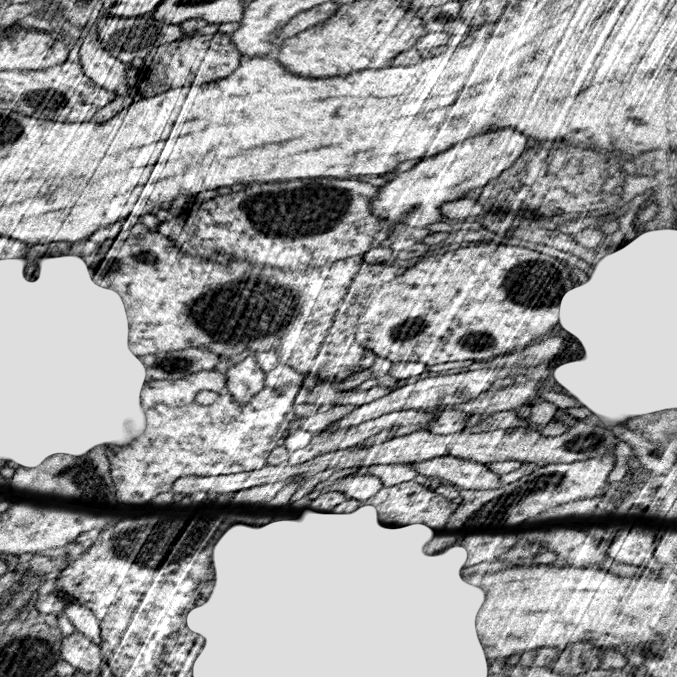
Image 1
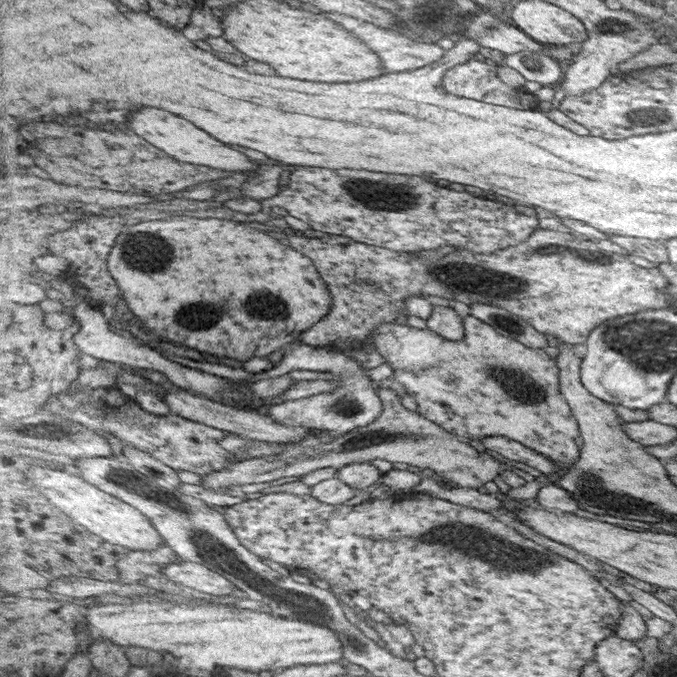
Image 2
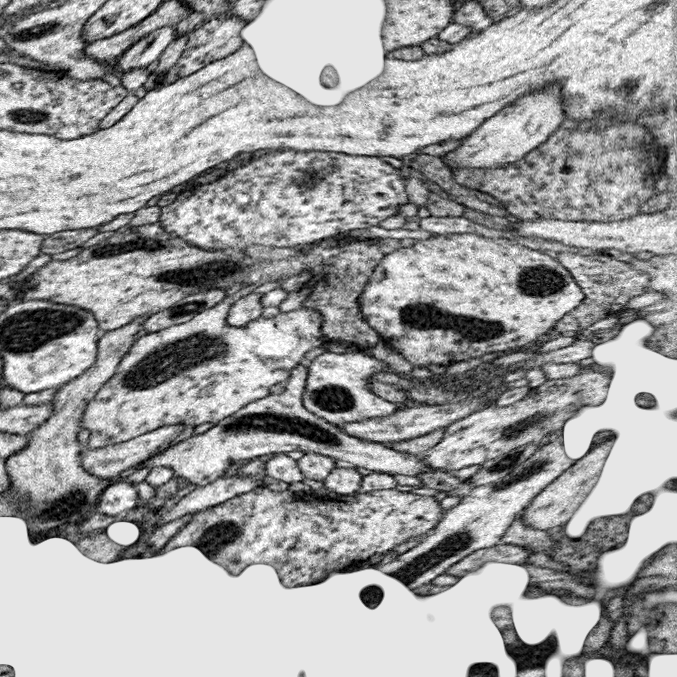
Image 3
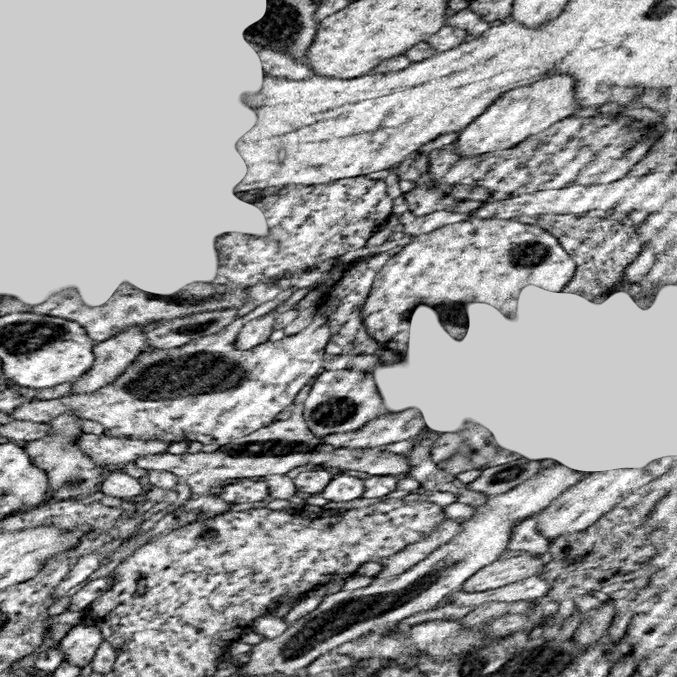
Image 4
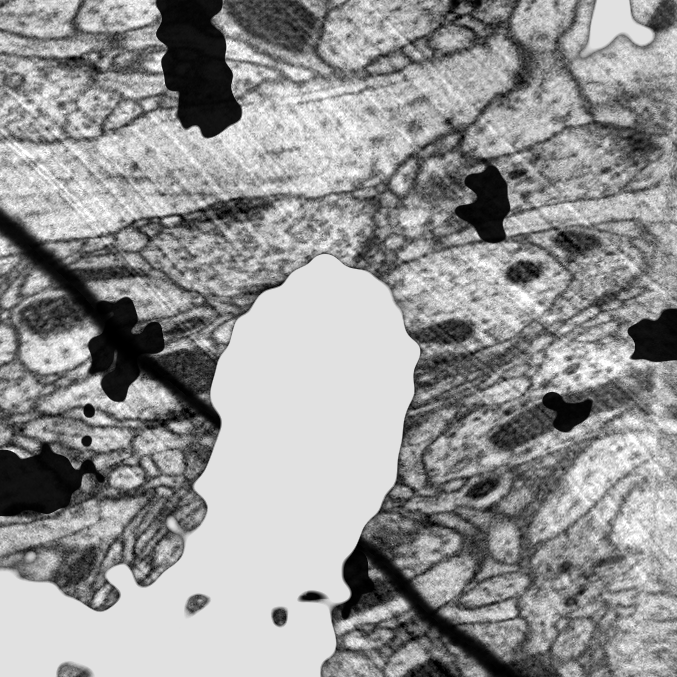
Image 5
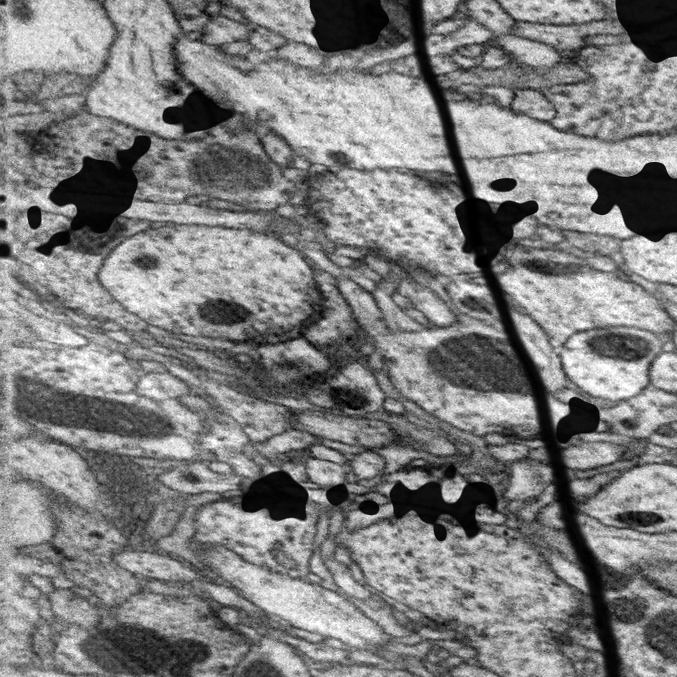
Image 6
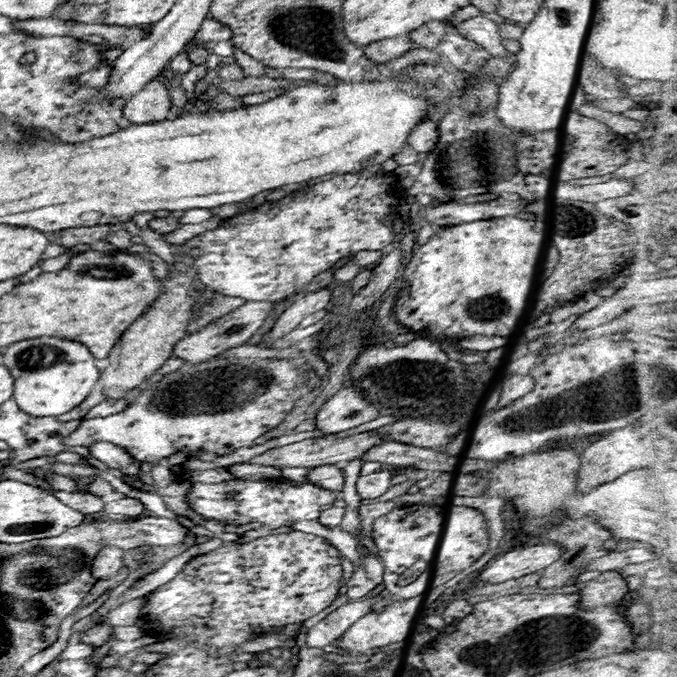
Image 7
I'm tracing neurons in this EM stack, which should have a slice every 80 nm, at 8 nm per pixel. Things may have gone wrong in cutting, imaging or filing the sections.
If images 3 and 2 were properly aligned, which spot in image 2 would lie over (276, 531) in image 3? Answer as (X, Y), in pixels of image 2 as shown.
(399, 536)

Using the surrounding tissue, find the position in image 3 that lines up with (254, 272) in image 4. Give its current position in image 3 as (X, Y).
(247, 244)

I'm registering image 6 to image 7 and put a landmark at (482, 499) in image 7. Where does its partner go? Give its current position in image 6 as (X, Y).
(183, 496)

